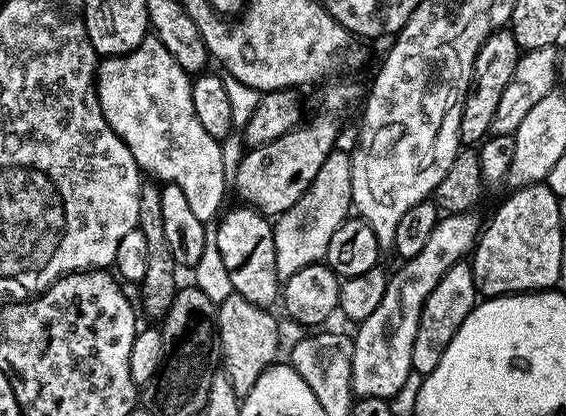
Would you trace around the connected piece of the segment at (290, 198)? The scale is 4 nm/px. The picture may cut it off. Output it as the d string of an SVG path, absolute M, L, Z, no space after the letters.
M331 81L322 88L323 96L320 97L319 112L308 118L306 122L298 127L294 127L291 131L286 131L281 137L277 137L271 143L266 143L260 147L250 148L246 153L247 156L239 163L239 168L233 171L233 187L239 190L239 195L244 204L248 207L254 207L256 211L268 217L278 217L286 213L293 205L297 205L301 201L301 197L313 185L313 181L317 177L317 173L321 173L321 165L325 165L325 161L336 150L339 139L339 130L343 127L343 118L346 117L347 111L351 111L360 106L361 100L364 98L364 88L359 88L355 83L335 83L339 81Z

